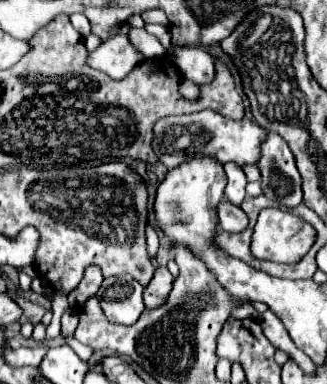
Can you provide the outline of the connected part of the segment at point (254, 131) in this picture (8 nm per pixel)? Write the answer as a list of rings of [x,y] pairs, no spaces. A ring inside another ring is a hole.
[[[204,109],[200,113],[160,119],[154,125],[152,147],[168,169],[180,167],[180,163],[184,163],[186,159],[196,159],[196,155],[208,155],[222,165],[234,161],[240,167],[244,167],[244,165],[258,165],[260,143],[264,143],[264,129],[252,119],[244,117],[242,121],[234,121],[216,111]]]

